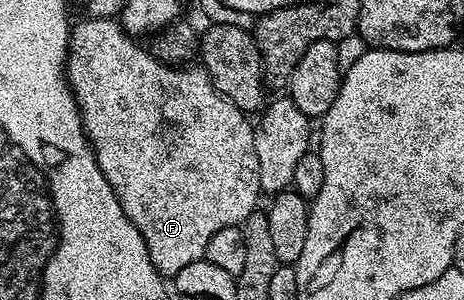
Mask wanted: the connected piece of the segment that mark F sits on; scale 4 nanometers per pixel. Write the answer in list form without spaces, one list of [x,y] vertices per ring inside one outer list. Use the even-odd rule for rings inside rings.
[[[83,17],[79,24],[72,26],[67,41],[67,61],[65,74],[71,92],[75,94],[75,104],[79,106],[79,115],[83,119],[83,127],[87,131],[87,139],[95,150],[95,160],[105,173],[105,181],[115,191],[121,209],[133,225],[141,233],[145,245],[149,249],[149,257],[156,271],[164,277],[173,277],[185,269],[185,265],[193,265],[193,261],[204,258],[213,233],[226,227],[238,227],[260,206],[259,174],[257,173],[257,149],[255,148],[255,127],[248,116],[237,105],[219,94],[219,90],[211,84],[209,73],[202,65],[184,65],[180,68],[170,67],[168,63],[157,61],[151,56],[146,46],[138,47],[136,40],[124,31],[122,24],[114,18],[93,19]]]

